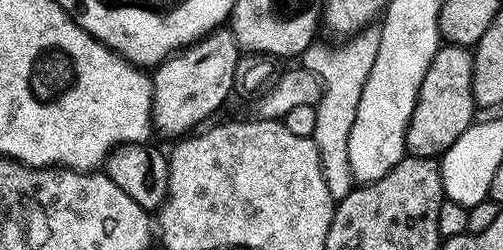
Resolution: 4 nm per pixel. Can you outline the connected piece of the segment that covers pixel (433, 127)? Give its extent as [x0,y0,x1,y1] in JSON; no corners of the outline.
[406,45,476,159]

